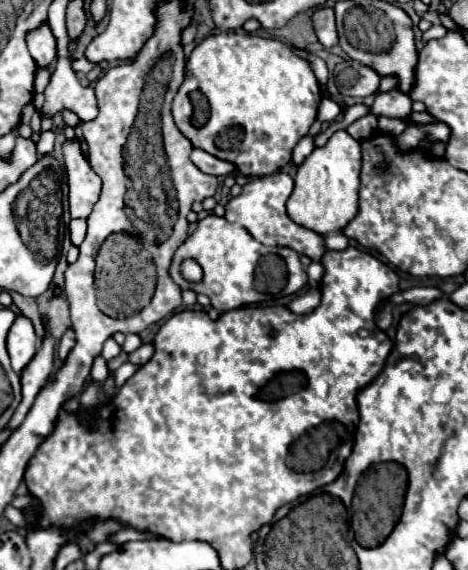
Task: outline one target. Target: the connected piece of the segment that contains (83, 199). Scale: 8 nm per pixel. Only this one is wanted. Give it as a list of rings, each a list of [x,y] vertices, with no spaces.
[[[72,138],[62,144],[62,156],[64,166],[68,174],[68,202],[70,202],[70,214],[72,218],[88,218],[94,204],[100,198],[102,180],[100,176],[90,168],[82,148],[80,140]]]

